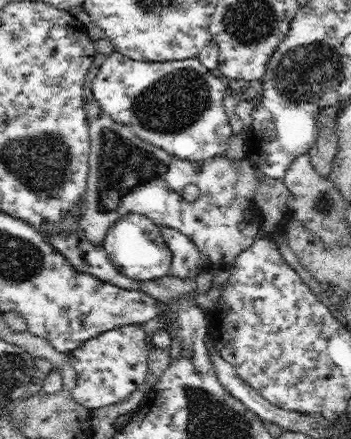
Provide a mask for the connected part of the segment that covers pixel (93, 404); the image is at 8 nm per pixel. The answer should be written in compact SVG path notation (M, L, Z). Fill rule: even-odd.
M141 324L121 325L84 341L69 353L76 371L73 399L90 411L129 399L146 381L148 343L149 338Z

